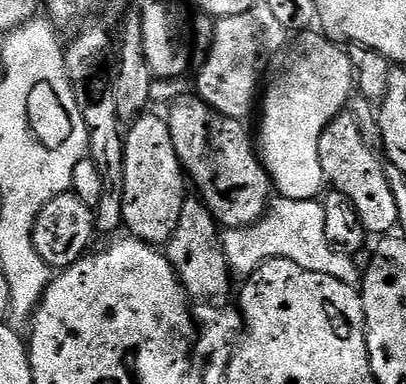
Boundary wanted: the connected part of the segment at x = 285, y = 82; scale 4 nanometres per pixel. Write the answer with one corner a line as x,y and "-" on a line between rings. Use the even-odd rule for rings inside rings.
302,34
296,40
297,56
290,61
289,68
270,87
268,84
264,88
259,99
261,124
257,127
257,135
255,131
255,150
261,164
265,166
265,172
269,174
270,184
275,188
276,194
291,201
317,199
320,191
326,190
323,165
319,165
319,137
323,137
323,129
331,125
333,118
350,106
355,95
355,74
348,50
342,44
325,38
324,34
313,34

